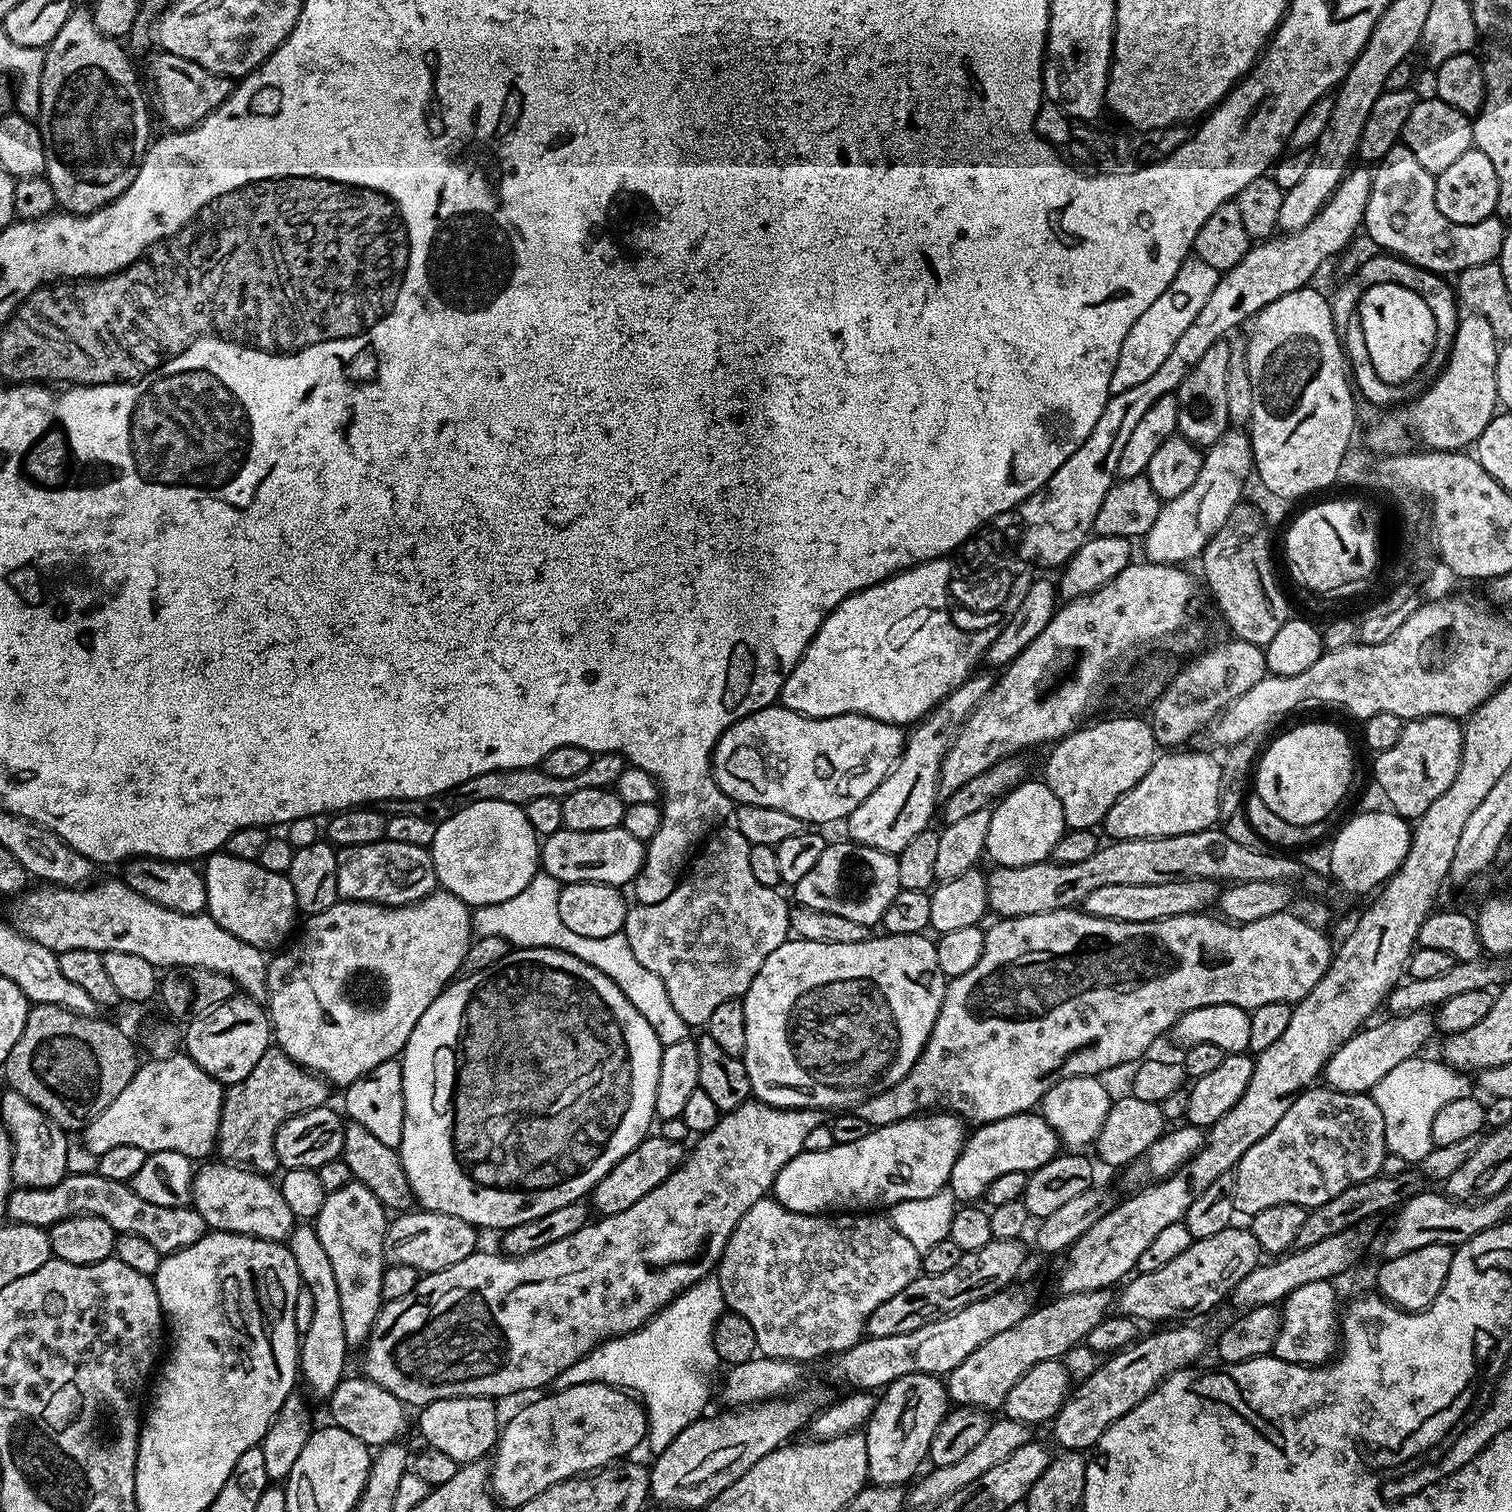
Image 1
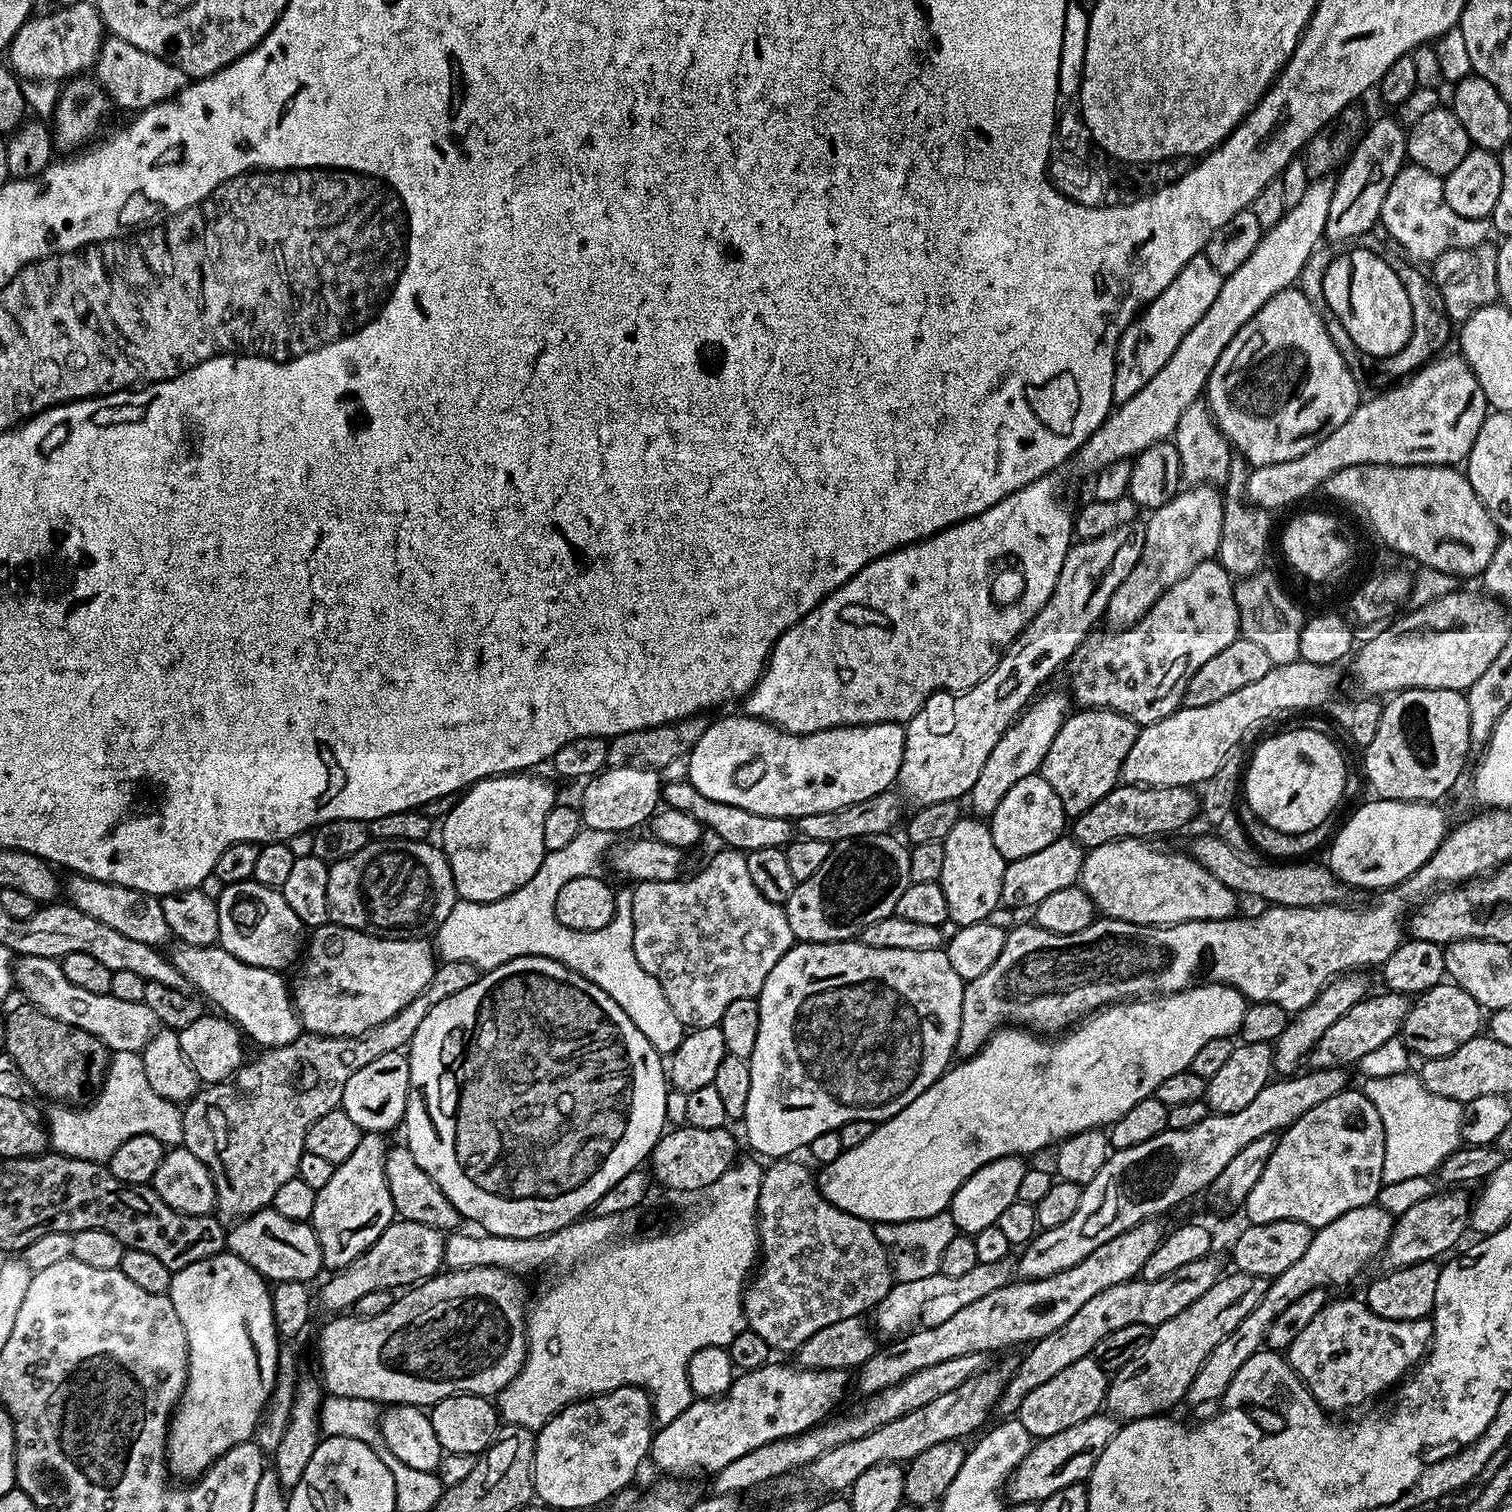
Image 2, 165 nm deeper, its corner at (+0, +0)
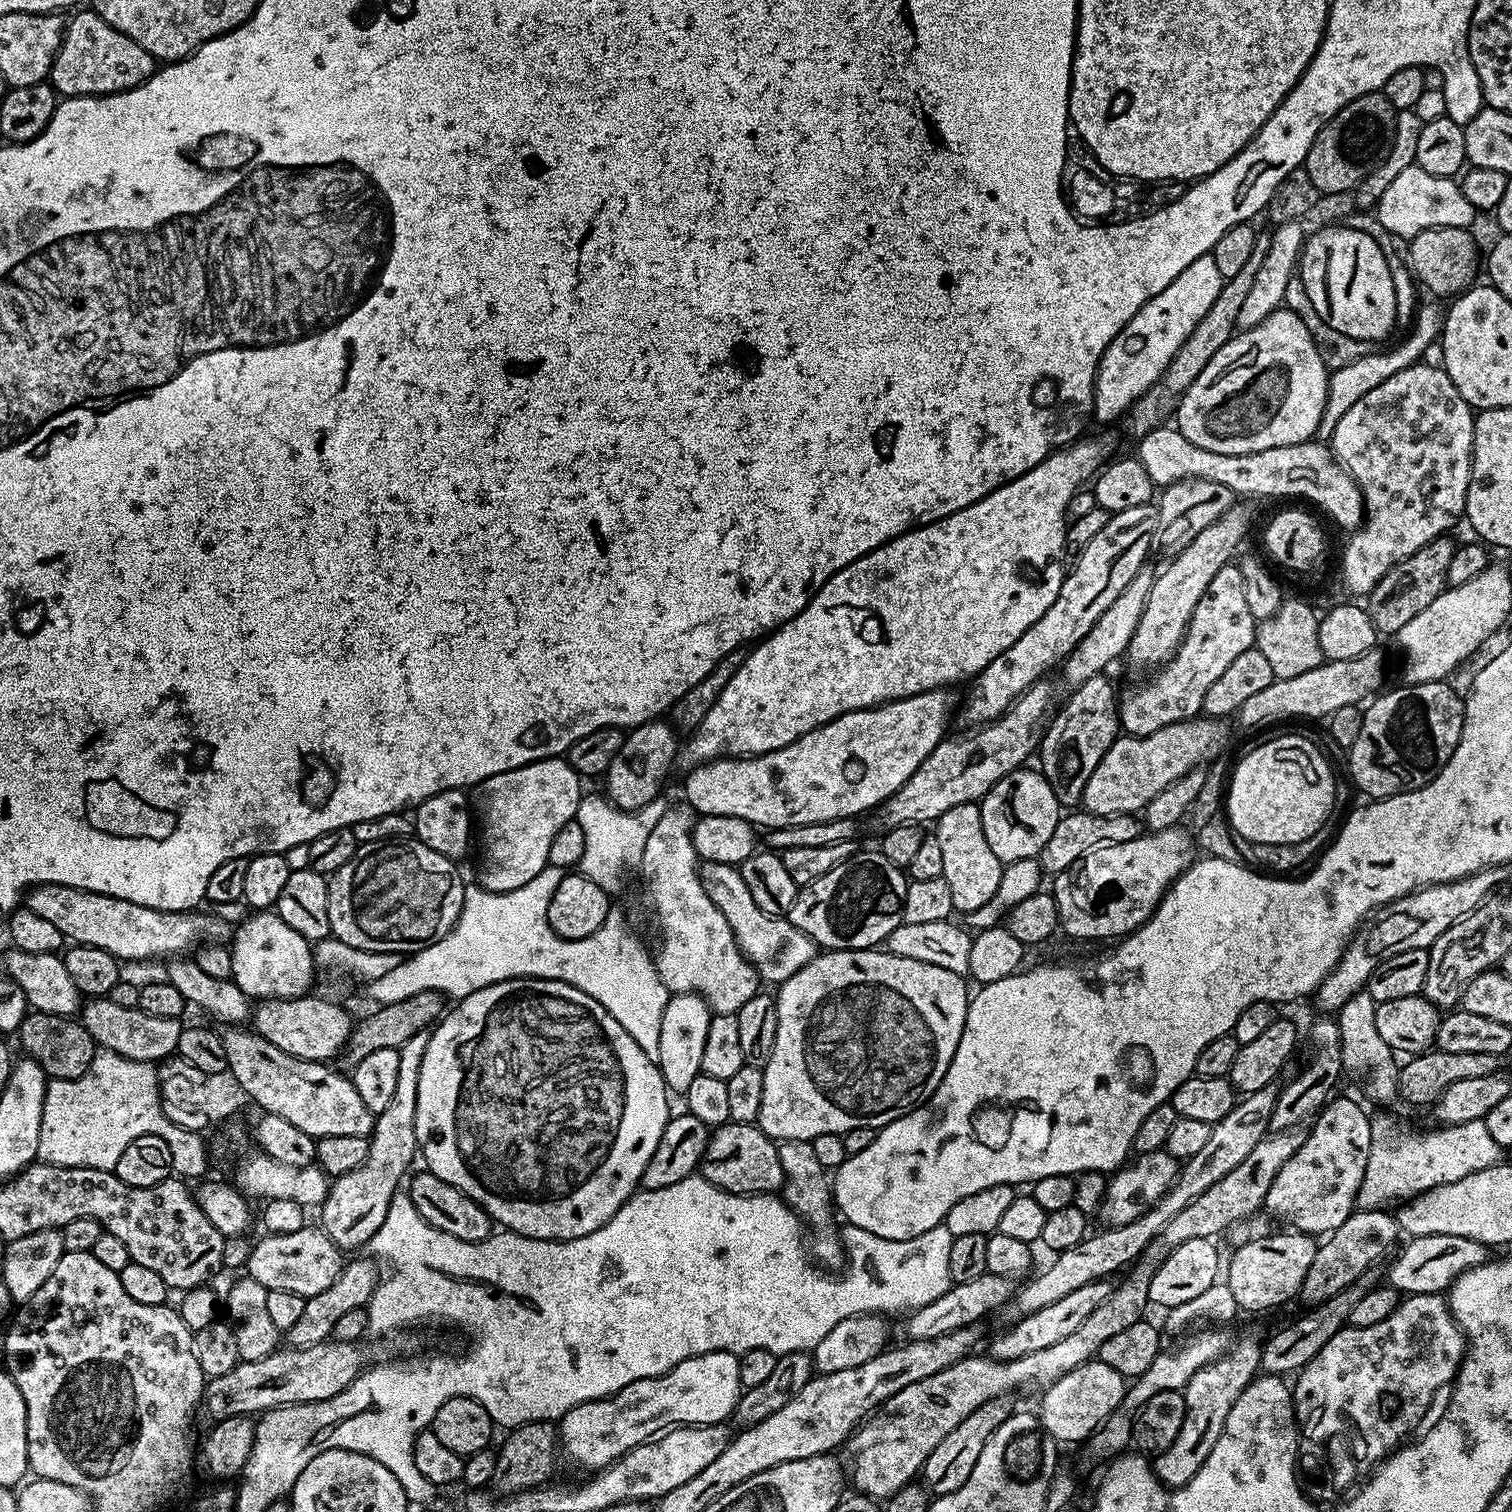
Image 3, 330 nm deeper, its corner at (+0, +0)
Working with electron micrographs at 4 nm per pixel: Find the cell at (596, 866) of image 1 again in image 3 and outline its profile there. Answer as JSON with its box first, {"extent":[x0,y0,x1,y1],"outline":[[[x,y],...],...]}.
{"extent":[698,860,818,985],"outline":[[[705,860],[699,865],[698,871],[706,890],[706,898],[710,898],[710,902],[714,902],[718,910],[722,910],[722,915],[730,924],[730,930],[734,930],[736,945],[756,967],[756,975],[765,985],[785,984],[790,977],[798,974],[798,970],[802,970],[802,966],[816,957],[818,945],[806,934],[802,934],[798,926],[791,924],[785,917],[771,916],[758,910],[758,902],[750,898],[750,890],[746,887],[746,882],[742,882],[742,874],[737,865]]]}

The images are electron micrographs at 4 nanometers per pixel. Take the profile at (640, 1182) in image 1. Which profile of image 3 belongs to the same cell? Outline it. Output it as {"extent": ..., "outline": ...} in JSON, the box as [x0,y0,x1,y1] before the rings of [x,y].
{"extent":[698,1122,784,1196],"outline":[[[729,1122],[719,1125],[709,1135],[698,1172],[714,1186],[739,1196],[776,1194],[784,1186],[784,1171],[778,1158],[777,1141],[772,1140],[756,1124]]]}

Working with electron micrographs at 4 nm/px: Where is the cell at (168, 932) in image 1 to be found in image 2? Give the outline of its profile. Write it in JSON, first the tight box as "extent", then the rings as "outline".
{"extent":[170,944,302,1049],"outline":[[[180,944],[170,952],[170,959],[172,965],[185,976],[193,989],[197,988],[195,991],[209,1005],[217,1004],[221,1008],[217,1009],[251,1043],[253,1040],[260,1044],[261,1049],[286,1046],[302,1035],[300,1016],[296,1013],[296,1005],[292,1003],[289,981],[287,984],[277,969],[250,966],[219,946]]]}

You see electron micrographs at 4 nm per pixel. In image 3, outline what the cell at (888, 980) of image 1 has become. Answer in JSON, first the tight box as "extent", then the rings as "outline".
{"extent":[758,948,970,1141],"outline":[[[859,948],[853,952],[847,950],[824,950],[812,959],[798,974],[794,974],[785,984],[779,985],[775,993],[776,1013],[778,1014],[778,1034],[774,1034],[774,1050],[770,1054],[770,1062],[766,1062],[764,1081],[762,1082],[762,1104],[758,1126],[772,1140],[812,1141],[818,1134],[834,1134],[849,1132],[858,1126],[870,1126],[874,1129],[885,1128],[890,1122],[902,1118],[907,1112],[923,1104],[932,1091],[942,1082],[950,1062],[954,1058],[954,1050],[958,1050],[958,1042],[962,1038],[962,1030],[968,1013],[970,991],[964,985],[965,977],[958,972],[942,970],[942,966],[930,966],[930,962],[918,962],[915,958],[895,956],[887,950]]]}

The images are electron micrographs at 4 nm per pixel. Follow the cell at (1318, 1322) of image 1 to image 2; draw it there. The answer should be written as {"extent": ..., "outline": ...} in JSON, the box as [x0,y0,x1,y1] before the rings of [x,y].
{"extent":[1286,1298,1431,1414],"outline":[[[1332,1298],[1322,1306],[1322,1310],[1318,1310],[1318,1314],[1314,1314],[1312,1321],[1306,1325],[1306,1330],[1302,1330],[1298,1338],[1294,1338],[1294,1342],[1286,1349],[1286,1359],[1297,1376],[1304,1381],[1312,1397],[1324,1407],[1324,1411],[1329,1414],[1340,1414],[1336,1412],[1344,1412],[1347,1408],[1363,1409],[1369,1402],[1395,1389],[1427,1356],[1431,1343],[1431,1319],[1391,1320],[1374,1314],[1363,1299]]]}

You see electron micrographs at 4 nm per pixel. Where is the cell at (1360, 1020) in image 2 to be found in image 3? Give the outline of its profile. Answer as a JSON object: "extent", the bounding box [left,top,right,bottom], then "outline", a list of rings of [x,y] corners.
{"extent":[1014,1084,1280,1317],"outline":[[[1276,1084],[1247,1093],[1233,1106],[1230,1114],[1226,1114],[1226,1118],[1212,1125],[1212,1133],[1206,1147],[1199,1154],[1194,1154],[1194,1158],[1183,1161],[1177,1178],[1172,1183],[1172,1189],[1154,1207],[1134,1222],[1126,1222],[1126,1226],[1105,1227],[1100,1230],[1104,1232],[1098,1233],[1097,1236],[1085,1236],[1078,1246],[1059,1253],[1053,1259],[1056,1261],[1041,1276],[1033,1275],[1027,1282],[1021,1283],[1014,1292],[1014,1305],[1016,1304],[1019,1315],[1023,1317],[1034,1314],[1042,1310],[1042,1306],[1050,1306],[1050,1302],[1066,1298],[1066,1294],[1078,1290],[1078,1286],[1086,1286],[1095,1280],[1111,1277],[1111,1272],[1124,1267],[1127,1269],[1133,1262],[1138,1261],[1147,1250],[1149,1242],[1163,1230],[1170,1218],[1174,1218],[1174,1214],[1186,1210],[1186,1206],[1190,1206],[1190,1202],[1198,1198],[1202,1190],[1210,1190],[1210,1186],[1214,1186],[1218,1178],[1226,1178],[1226,1174],[1230,1174],[1234,1166],[1240,1165],[1249,1156],[1250,1150],[1254,1150],[1254,1146],[1258,1146],[1258,1142],[1262,1142],[1265,1136],[1269,1135],[1272,1111],[1279,1096],[1280,1088]]]}

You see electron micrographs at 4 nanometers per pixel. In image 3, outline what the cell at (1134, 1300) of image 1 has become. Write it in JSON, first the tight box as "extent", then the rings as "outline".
{"extent":[922,1396,1014,1497],"outline":[[[999,1396],[997,1400],[982,1402],[982,1406],[978,1406],[970,1418],[958,1422],[958,1426],[954,1426],[954,1430],[950,1430],[950,1434],[946,1434],[946,1438],[942,1438],[934,1450],[930,1450],[930,1458],[926,1458],[922,1469],[922,1480],[933,1497],[958,1490],[958,1486],[970,1478],[970,1470],[974,1470],[974,1462],[978,1462],[978,1454],[982,1454],[982,1446],[986,1446],[994,1430],[998,1430],[998,1426],[1012,1416],[1014,1405],[1010,1401],[1008,1396]]]}

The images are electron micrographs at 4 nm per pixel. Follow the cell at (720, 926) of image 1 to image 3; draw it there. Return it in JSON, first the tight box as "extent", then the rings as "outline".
{"extent":[638,806,762,1014],"outline":[[[669,806],[664,820],[658,822],[646,841],[646,848],[642,851],[642,858],[638,865],[638,872],[644,875],[644,888],[648,891],[648,904],[656,915],[656,924],[660,927],[660,949],[654,952],[656,974],[668,987],[669,993],[695,992],[708,1003],[709,1009],[716,1014],[735,1014],[750,998],[758,995],[762,981],[756,975],[756,967],[744,957],[740,947],[736,945],[734,930],[722,915],[722,910],[706,898],[706,890],[700,881],[698,871],[698,857],[695,852],[686,850],[686,828],[678,821],[672,820],[676,816],[676,808]]]}

